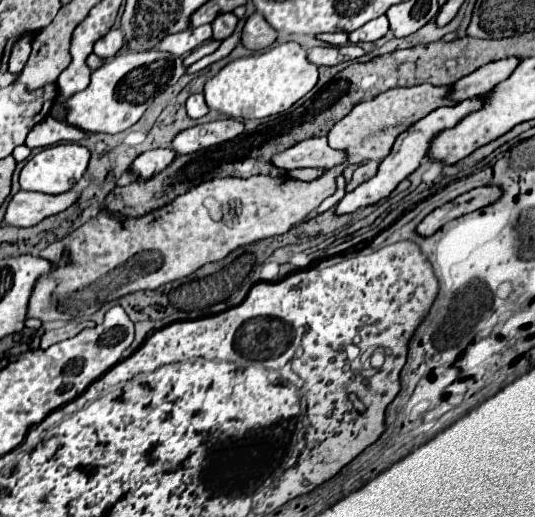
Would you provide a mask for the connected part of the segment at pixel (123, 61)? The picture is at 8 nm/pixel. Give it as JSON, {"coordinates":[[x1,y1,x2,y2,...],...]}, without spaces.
{"coordinates":[[140,50,118,56,102,64,98,70,94,70,90,86,80,94,74,94,66,102,68,106,66,122,86,132,106,132,106,134,122,132,132,124,136,124,140,116,146,112,146,108,152,104,152,100,168,86,176,84,184,72,186,68,182,64,182,58,162,50]]}

